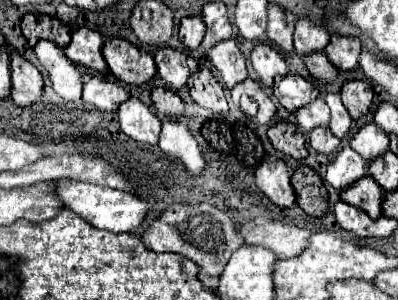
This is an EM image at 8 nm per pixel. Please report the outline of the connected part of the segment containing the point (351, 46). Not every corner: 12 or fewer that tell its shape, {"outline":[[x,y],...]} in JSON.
{"outline":[[332,36],[326,56],[340,72],[360,68],[360,40]]}

